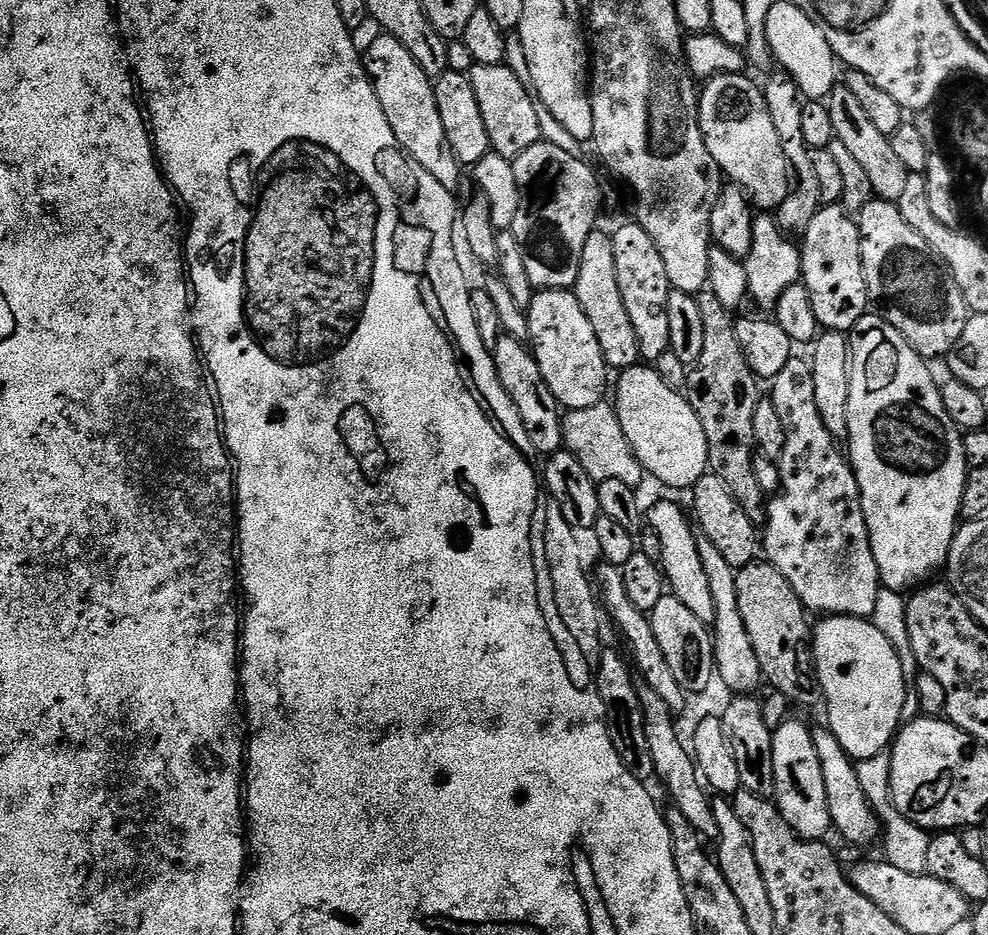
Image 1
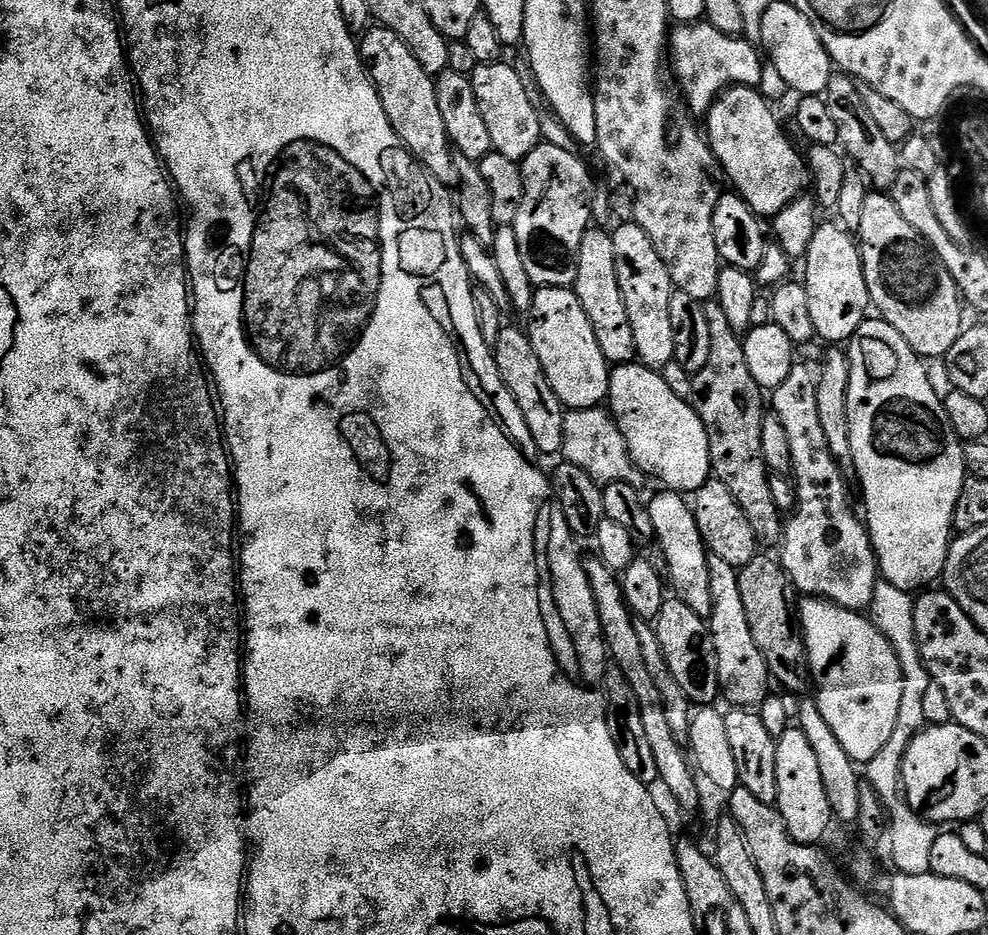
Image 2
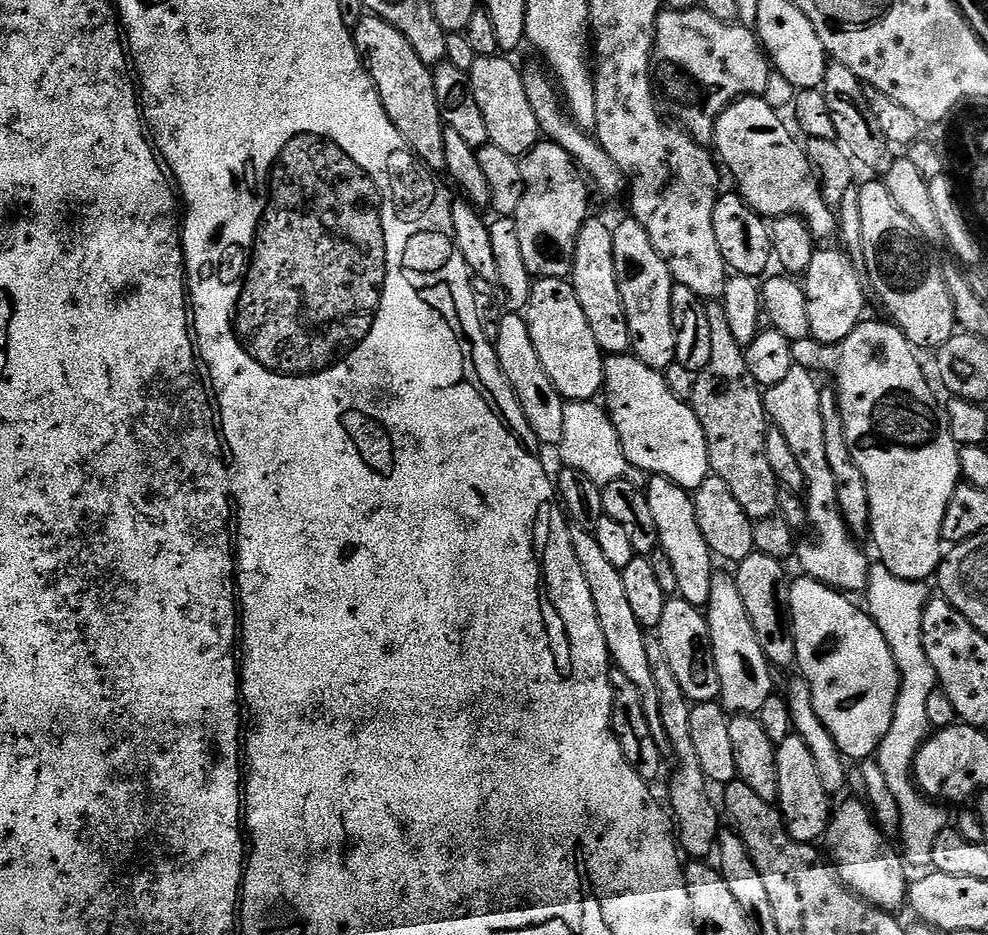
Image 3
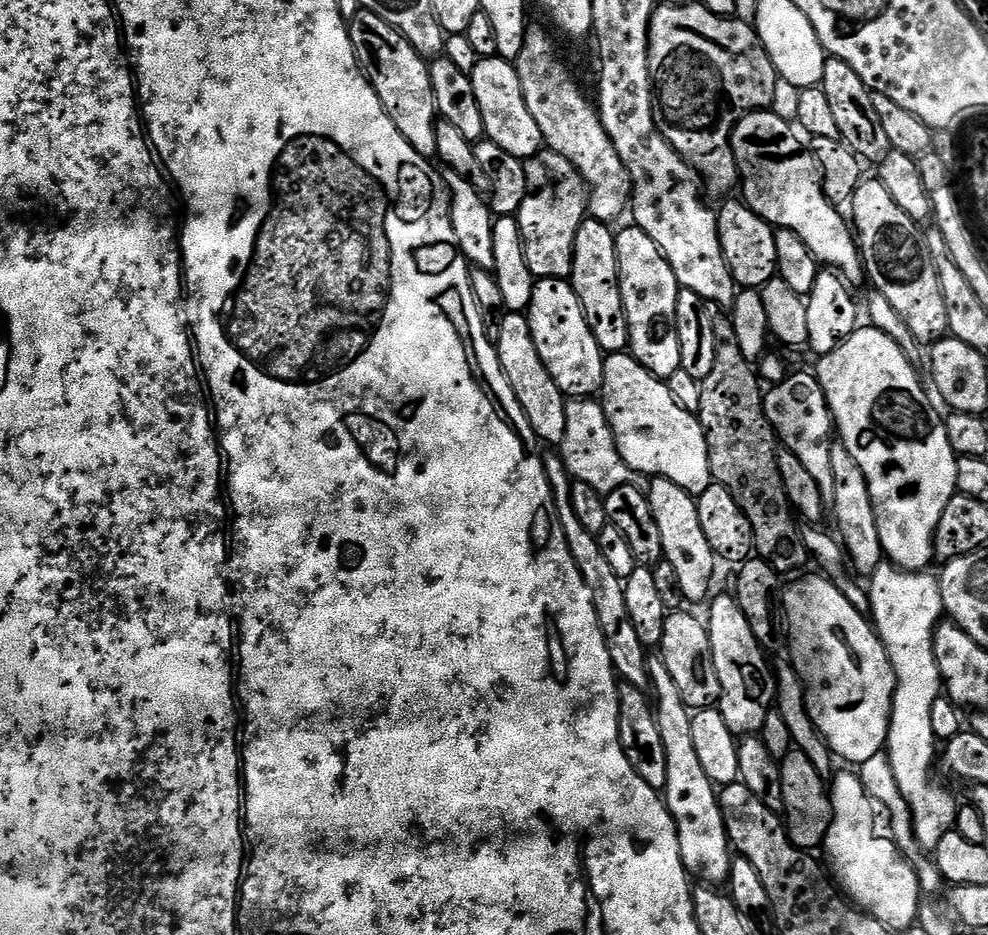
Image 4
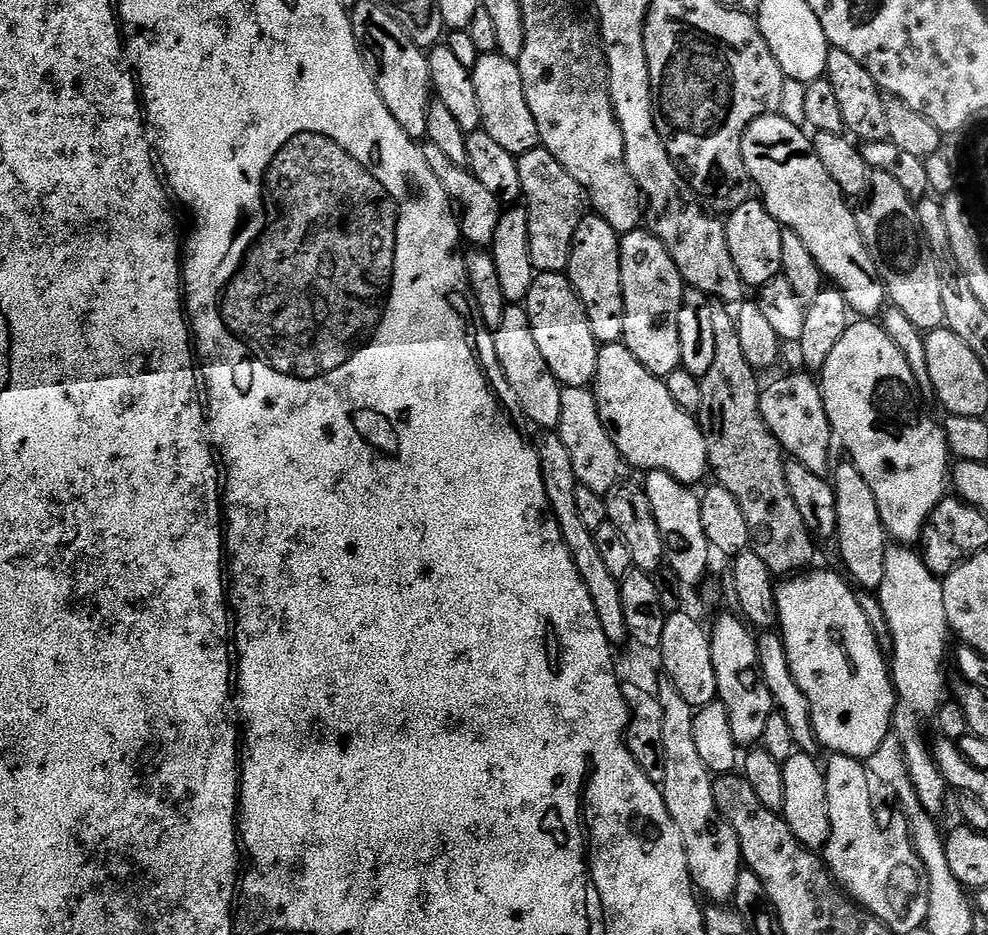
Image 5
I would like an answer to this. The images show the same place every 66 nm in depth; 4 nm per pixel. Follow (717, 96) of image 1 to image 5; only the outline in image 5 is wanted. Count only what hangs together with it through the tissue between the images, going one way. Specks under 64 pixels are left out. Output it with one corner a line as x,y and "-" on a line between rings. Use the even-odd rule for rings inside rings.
784,114
763,116
750,122
750,126
742,134
742,158
748,171
748,179
752,181
755,191
760,191
758,196
764,209
787,231
802,238
806,250
810,250
810,254
814,256
814,262
825,277
839,288
853,313
860,318
879,317
886,308
884,283
873,270
870,254
858,234
855,211
849,205
848,208
844,205
847,204
846,198
840,193
840,187
834,182
834,178
830,178
830,174
826,174
826,166
822,166
818,154
812,149
809,133
801,128
794,121
787,120

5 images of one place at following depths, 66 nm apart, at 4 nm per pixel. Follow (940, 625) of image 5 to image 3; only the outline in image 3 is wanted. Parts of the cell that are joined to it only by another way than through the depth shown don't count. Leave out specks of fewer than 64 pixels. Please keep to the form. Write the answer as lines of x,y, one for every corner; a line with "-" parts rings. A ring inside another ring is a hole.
877,563
868,570
866,611
878,626
878,630
882,630
882,638
886,638
900,671
900,693
896,699
894,718
878,749
878,761
890,793
898,804
898,844
902,849
903,859
911,867
913,864
916,868
925,867
924,869
931,865
934,842
938,842
938,834
945,832
950,824
950,820
944,817
944,812
940,809
943,807
929,800
917,788
914,775
916,755
930,736
930,718
926,715
926,706
930,702
930,694
938,691
936,671
934,666
930,666
930,658
926,658
926,650
922,646
922,614
930,599
928,587
927,583
919,580
903,580
890,574
890,570
882,563

